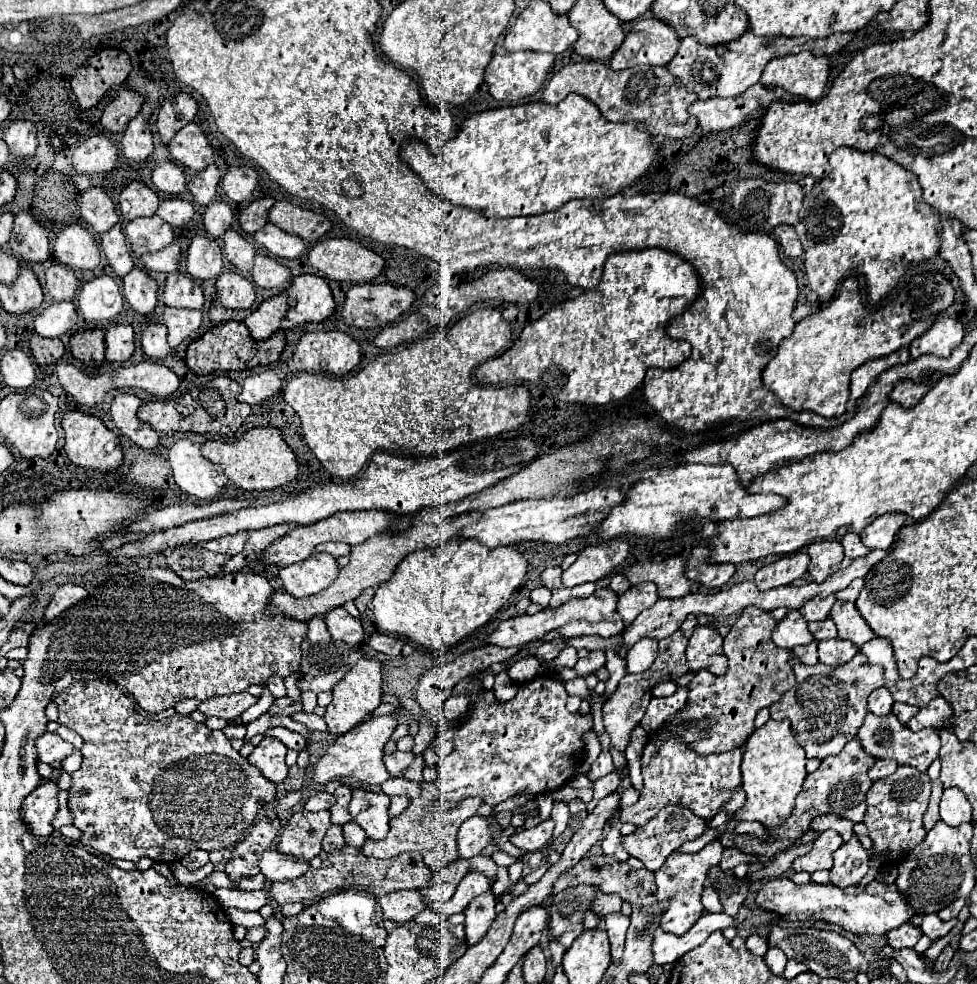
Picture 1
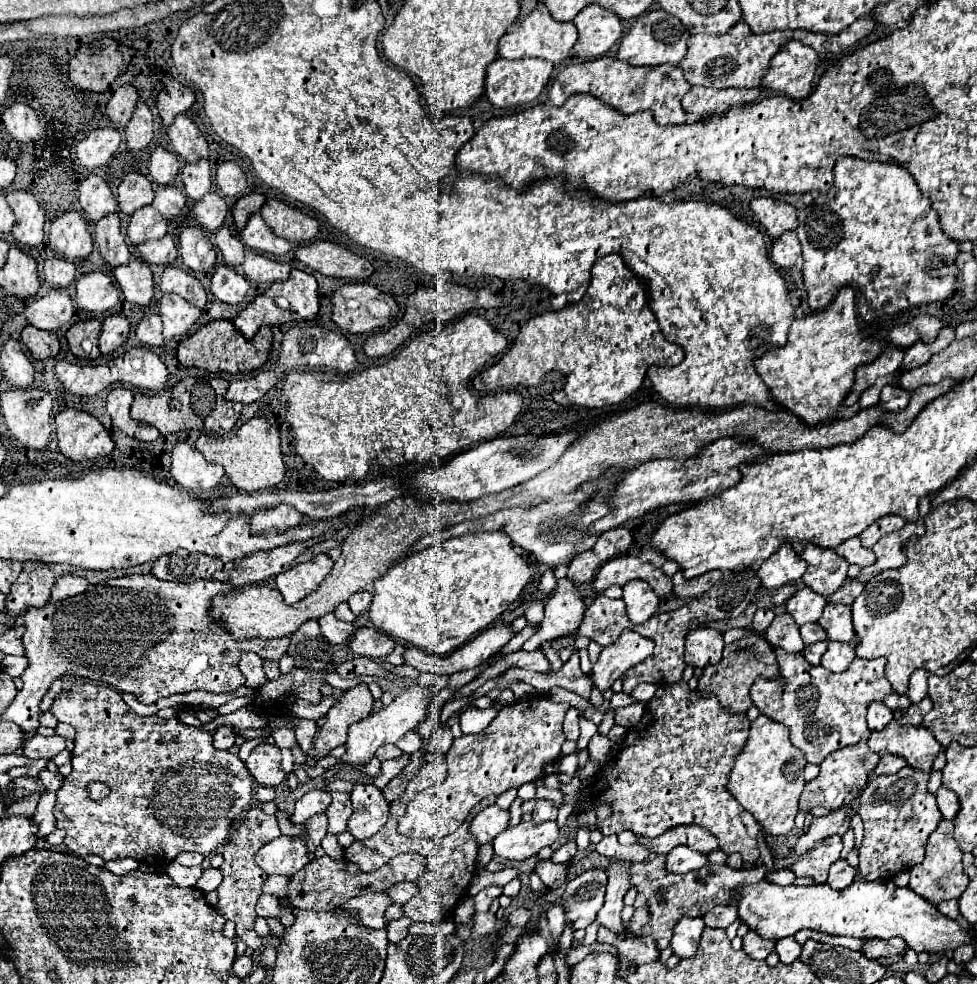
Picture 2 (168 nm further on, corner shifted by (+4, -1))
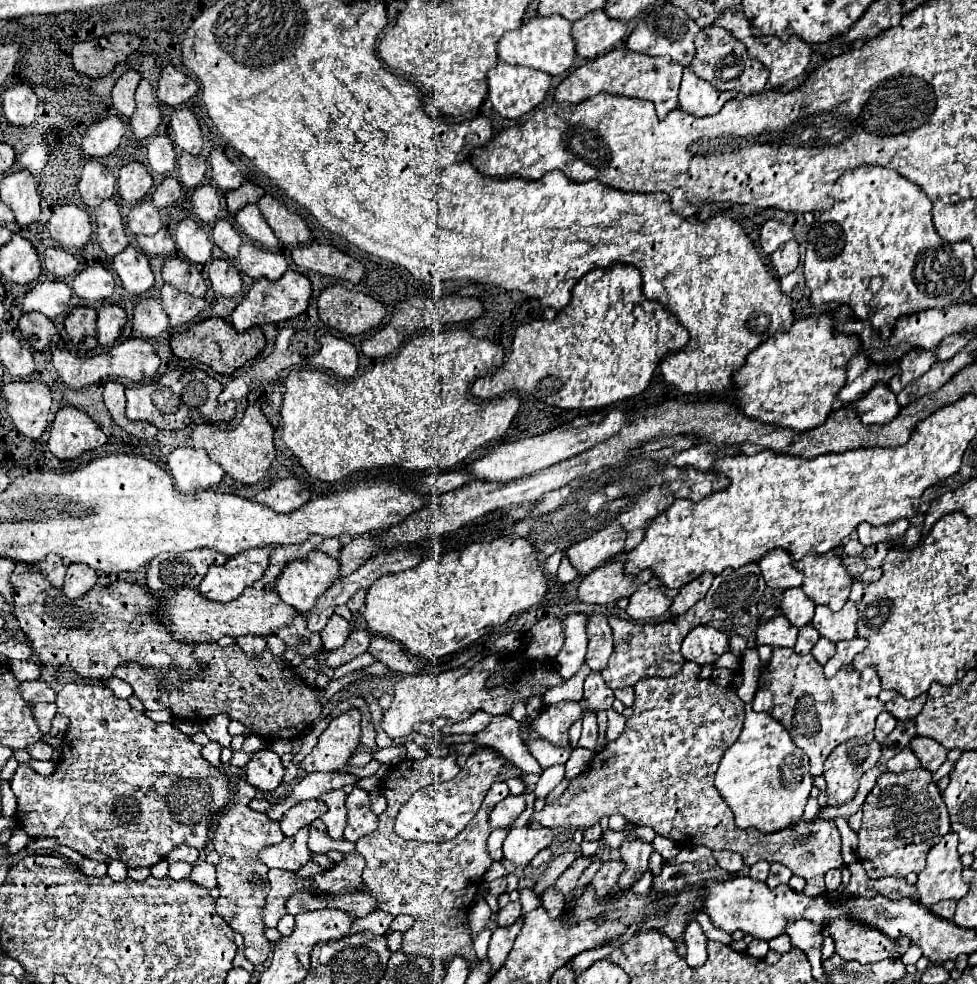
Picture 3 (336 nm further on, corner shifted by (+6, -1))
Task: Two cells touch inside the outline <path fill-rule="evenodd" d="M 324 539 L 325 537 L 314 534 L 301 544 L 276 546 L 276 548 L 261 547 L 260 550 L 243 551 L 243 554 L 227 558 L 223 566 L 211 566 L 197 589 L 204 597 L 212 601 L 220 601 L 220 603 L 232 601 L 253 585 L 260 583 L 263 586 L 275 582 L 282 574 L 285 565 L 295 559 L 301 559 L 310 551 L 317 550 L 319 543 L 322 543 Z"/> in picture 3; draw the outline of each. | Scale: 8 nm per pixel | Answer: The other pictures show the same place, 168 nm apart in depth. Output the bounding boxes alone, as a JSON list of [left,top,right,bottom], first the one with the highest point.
[[259,534,325,586],[197,547,274,603]]

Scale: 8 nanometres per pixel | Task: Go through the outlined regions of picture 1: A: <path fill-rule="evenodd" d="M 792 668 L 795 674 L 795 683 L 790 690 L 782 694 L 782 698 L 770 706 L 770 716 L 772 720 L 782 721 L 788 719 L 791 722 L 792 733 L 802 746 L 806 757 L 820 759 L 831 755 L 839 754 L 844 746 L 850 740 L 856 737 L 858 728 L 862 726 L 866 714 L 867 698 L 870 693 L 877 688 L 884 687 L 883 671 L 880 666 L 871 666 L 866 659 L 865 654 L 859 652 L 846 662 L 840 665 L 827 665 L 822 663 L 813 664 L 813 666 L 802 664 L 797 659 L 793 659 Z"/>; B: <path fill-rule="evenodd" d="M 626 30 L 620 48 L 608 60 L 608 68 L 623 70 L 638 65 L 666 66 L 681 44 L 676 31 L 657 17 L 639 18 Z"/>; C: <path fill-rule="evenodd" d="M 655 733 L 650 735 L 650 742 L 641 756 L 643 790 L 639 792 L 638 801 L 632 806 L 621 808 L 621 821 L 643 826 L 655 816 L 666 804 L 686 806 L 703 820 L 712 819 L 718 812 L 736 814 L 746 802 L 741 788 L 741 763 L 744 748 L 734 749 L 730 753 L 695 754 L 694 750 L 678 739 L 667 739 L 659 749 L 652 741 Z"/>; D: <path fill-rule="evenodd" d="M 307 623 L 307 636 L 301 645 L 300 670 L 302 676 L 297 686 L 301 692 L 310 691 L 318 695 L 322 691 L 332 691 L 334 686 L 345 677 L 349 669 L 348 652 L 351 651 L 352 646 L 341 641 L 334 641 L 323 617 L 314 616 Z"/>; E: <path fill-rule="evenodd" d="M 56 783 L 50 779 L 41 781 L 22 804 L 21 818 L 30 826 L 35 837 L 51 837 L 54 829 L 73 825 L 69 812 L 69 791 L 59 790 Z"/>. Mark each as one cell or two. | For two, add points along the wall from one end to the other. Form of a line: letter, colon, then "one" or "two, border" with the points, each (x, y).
A: one
B: one
C: two, border (740, 787), (733, 788), (730, 791), (728, 799), (719, 807), (719, 811)
D: two, border (347, 665), (342, 665), (329, 672), (318, 674), (304, 673), (302, 675)
E: two, border (61, 791), (58, 794), (58, 809), (52, 821), (54, 828)

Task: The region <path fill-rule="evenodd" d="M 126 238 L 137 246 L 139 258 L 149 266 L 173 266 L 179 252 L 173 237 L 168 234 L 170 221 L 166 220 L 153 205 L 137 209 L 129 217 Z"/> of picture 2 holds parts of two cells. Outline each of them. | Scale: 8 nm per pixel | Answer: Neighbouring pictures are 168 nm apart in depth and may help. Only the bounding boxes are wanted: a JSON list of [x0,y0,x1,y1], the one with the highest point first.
[[126,205,170,246],[137,234,180,266]]

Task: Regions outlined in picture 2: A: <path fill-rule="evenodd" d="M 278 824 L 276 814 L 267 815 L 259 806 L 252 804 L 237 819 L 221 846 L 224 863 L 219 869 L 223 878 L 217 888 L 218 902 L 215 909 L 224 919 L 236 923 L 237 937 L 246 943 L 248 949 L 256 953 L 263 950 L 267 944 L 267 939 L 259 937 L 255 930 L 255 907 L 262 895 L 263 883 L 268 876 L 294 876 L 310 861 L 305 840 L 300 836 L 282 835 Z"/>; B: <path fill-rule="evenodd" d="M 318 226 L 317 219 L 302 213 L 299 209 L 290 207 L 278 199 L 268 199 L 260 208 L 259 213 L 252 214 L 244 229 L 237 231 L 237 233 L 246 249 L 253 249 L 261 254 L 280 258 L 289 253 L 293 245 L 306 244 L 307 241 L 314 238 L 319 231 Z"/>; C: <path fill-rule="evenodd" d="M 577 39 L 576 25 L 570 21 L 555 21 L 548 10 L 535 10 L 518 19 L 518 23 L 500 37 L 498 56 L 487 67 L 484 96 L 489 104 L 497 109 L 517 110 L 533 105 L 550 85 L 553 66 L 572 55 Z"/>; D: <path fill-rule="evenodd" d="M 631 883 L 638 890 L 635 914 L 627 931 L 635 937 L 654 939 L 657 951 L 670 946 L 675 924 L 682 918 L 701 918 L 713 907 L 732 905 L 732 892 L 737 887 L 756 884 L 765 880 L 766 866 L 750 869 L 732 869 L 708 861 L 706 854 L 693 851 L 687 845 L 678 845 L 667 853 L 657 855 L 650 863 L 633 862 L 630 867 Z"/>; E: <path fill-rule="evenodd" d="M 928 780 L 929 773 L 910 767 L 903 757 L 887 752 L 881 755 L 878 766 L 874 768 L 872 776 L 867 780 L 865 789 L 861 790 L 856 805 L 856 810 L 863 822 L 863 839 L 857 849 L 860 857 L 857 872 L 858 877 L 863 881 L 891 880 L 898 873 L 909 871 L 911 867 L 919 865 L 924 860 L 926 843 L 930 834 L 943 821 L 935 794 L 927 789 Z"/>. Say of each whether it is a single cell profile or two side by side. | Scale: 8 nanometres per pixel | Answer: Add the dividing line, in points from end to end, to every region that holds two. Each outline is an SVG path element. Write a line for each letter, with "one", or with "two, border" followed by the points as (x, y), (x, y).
A: two, border (280, 833), (275, 838), (266, 842), (254, 856), (254, 861), (268, 875)
B: two, border (259, 212), (261, 218), (276, 235), (290, 240), (294, 244)
C: two, border (498, 56), (507, 59), (539, 57), (553, 65)
D: two, border (667, 855), (665, 858), (665, 868), (675, 873), (694, 870), (709, 862)
E: two, border (907, 765), (894, 773), (872, 776)

